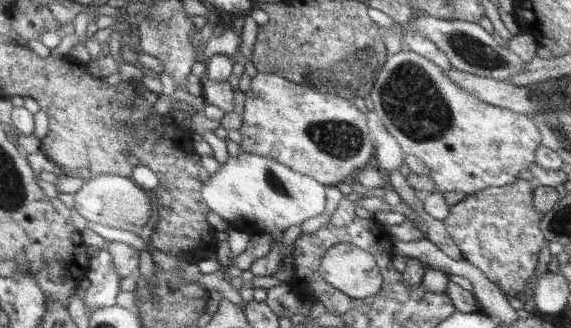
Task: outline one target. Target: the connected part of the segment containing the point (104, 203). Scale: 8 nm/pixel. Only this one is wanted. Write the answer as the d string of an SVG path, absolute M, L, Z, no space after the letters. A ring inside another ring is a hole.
M96 175L92 179L84 179L84 185L72 197L74 197L72 213L84 217L86 223L100 223L102 227L106 225L124 231L132 231L134 225L144 227L152 211L148 191L144 191L132 179L120 175Z

